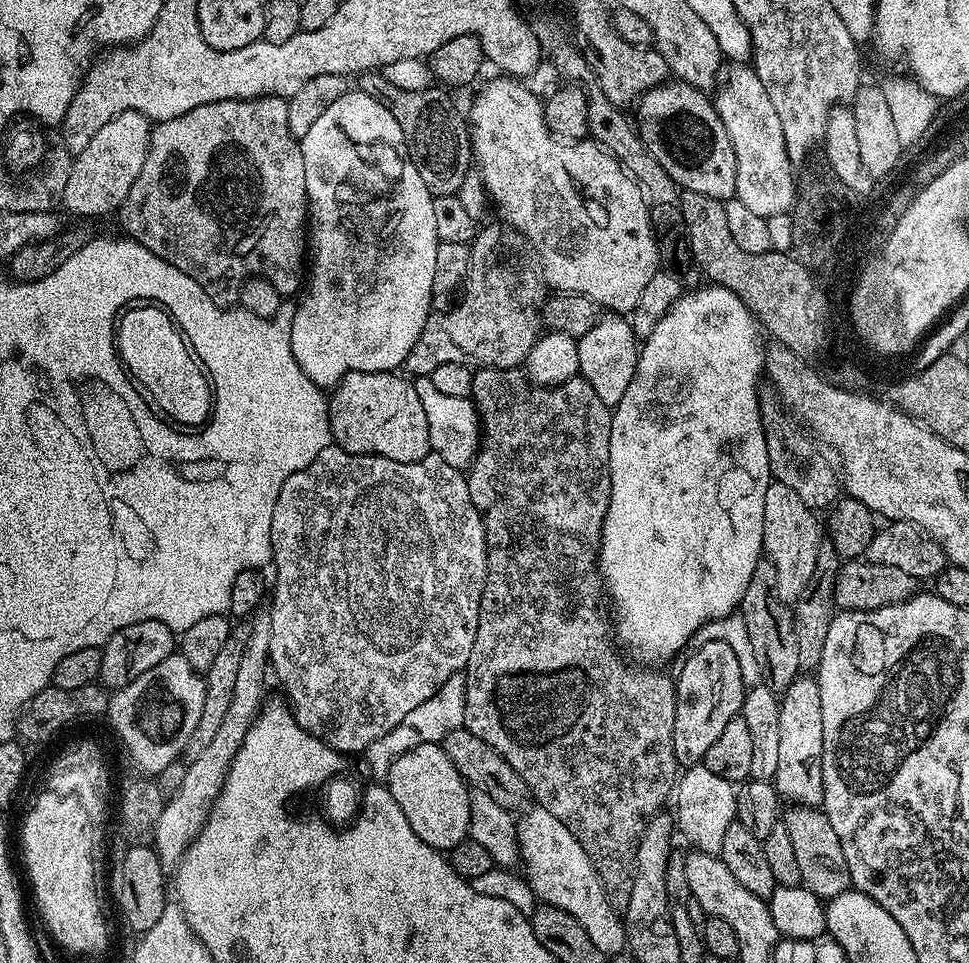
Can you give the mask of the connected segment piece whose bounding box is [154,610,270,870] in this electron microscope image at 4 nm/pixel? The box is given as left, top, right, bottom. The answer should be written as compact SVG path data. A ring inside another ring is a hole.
M257 611L252 622L253 624L250 624L248 628L248 645L242 652L242 663L238 666L238 675L234 682L234 695L230 698L230 707L226 709L226 718L222 718L222 726L218 726L218 731L214 734L210 746L206 746L206 750L202 750L202 754L198 754L198 758L187 761L186 778L183 780L178 794L174 794L168 799L168 804L162 810L156 823L154 847L160 855L160 865L165 870L175 869L176 865L180 863L180 859L183 858L184 851L196 841L196 836L207 822L210 810L222 790L226 774L234 762L234 754L238 754L250 726L260 715L262 705L265 703L264 679L270 676L268 658L270 618L268 612Z

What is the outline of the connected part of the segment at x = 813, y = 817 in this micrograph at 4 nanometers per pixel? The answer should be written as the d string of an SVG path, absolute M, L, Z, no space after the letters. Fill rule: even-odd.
M789 805L783 811L782 823L786 826L786 830L790 832L803 887L808 888L823 900L837 897L838 894L851 887L849 867L846 866L841 842L823 809L813 805Z

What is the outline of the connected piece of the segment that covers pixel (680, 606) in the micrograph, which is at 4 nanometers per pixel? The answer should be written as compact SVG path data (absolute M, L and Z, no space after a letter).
M709 283L707 287L708 288L696 288L693 292L685 291L676 299L674 306L670 306L670 310L662 318L662 322L658 322L658 326L654 326L652 333L643 341L634 378L630 378L630 386L626 386L626 394L622 394L622 402L616 405L612 414L612 425L610 426L610 458L608 459L608 469L610 470L610 506L606 510L606 518L604 519L602 534L600 535L598 567L600 569L603 591L606 593L607 599L608 596L612 599L612 604L616 607L616 620L614 616L615 639L618 641L619 647L640 666L660 666L663 665L660 664L663 660L668 660L671 656L678 655L677 657L679 657L681 653L689 647L688 639L690 639L691 636L695 637L697 633L699 633L701 626L714 622L723 616L733 615L743 602L743 595L746 594L746 586L750 586L750 578L754 578L754 566L758 566L758 562L765 555L764 511L766 510L766 490L768 489L768 485L773 483L774 480L772 471L768 465L766 434L762 430L762 414L760 413L760 385L762 383L762 377L765 375L764 353L766 351L766 340L762 335L762 325L760 321L757 320L755 314L745 306L742 302L742 298L738 298L738 294L726 290L721 284Z

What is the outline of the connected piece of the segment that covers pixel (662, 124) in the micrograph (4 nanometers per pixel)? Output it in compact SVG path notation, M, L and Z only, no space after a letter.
M673 79L644 93L634 111L634 127L646 150L658 158L662 170L681 189L710 194L715 200L735 197L738 162L734 162L734 146L730 146L730 134L726 134L726 126L722 126L722 118L718 118L715 103L707 91Z

